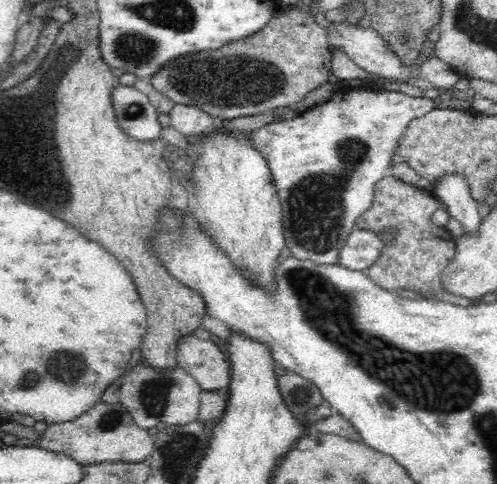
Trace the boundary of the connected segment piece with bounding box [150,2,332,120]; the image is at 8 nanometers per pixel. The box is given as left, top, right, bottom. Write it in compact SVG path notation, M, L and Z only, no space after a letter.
M301 2L288 5L286 12L278 12L262 30L248 39L228 42L217 50L194 52L168 60L150 76L152 86L175 104L198 107L215 120L271 112L278 106L301 101L306 94L326 84L332 74L328 35L309 14L302 12L301 6Z

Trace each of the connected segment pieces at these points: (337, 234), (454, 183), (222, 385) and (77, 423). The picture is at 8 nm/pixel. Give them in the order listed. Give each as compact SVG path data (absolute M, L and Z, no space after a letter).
M341 86L338 92L332 94L330 100L326 100L324 104L314 106L314 108L308 108L301 114L298 114L292 119L282 119L268 123L256 130L250 132L247 138L247 142L251 144L266 159L266 165L270 175L272 175L272 182L274 189L276 189L276 195L278 195L278 201L280 201L280 211L282 211L282 232L284 234L284 244L292 253L292 257L300 260L311 260L318 264L338 264L339 252L346 243L346 239L350 236L352 228L358 217L366 210L368 210L375 198L374 185L381 179L390 174L391 166L393 162L398 160L398 149L400 148L400 142L402 142L403 132L406 127L415 118L425 115L429 110L436 108L438 99L424 99L422 97L412 97L398 91L385 91L380 89L378 91L370 91L363 89L352 89L347 86Z
M447 173L430 183L439 201L446 205L449 216L458 220L467 234L474 234L481 216L475 200L471 198L470 182L466 181L466 177L459 173Z
M192 333L178 338L176 362L197 380L202 390L227 390L230 367L216 339L200 339Z
M100 401L70 422L52 423L43 432L38 444L50 452L62 453L80 464L103 462L142 462L154 448L153 432L140 428L130 412L120 402Z

